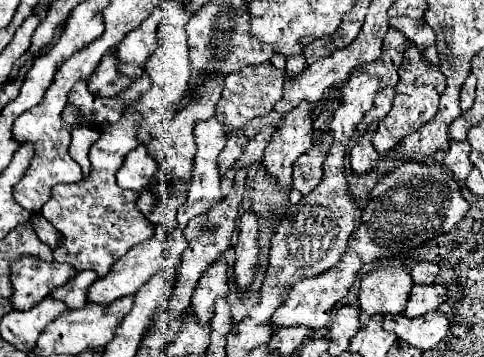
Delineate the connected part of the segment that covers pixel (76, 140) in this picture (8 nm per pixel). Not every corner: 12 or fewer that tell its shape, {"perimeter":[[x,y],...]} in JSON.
{"perimeter":[[81,126],[71,132],[69,154],[90,170],[89,149],[99,139],[96,129]]}

